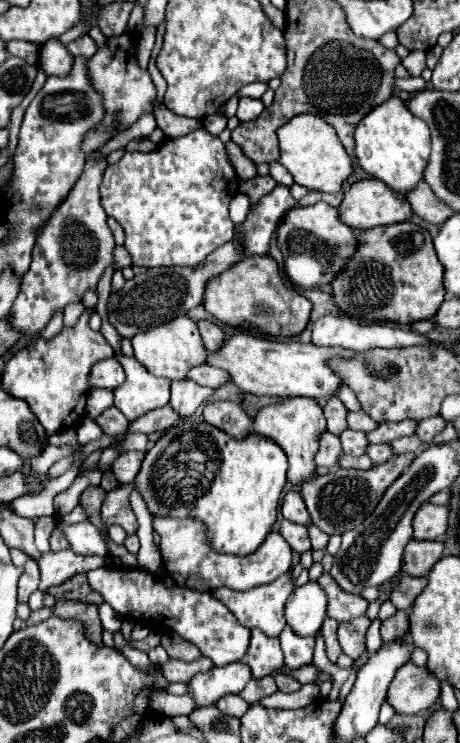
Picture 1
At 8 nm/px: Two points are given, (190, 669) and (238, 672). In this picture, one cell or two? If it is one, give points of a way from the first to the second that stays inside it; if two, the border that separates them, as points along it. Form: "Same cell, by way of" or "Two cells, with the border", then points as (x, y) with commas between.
Two cells, with the border (188, 683), (198, 673), (208, 672), (214, 666)

